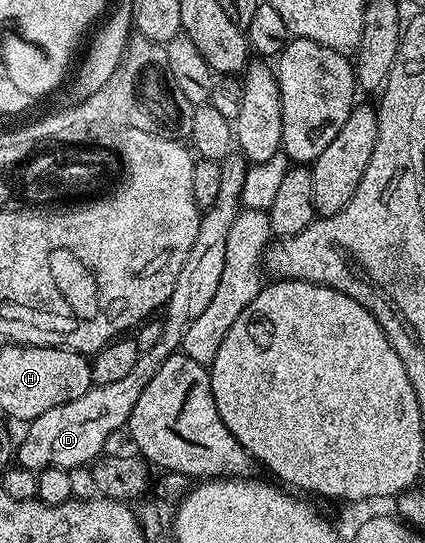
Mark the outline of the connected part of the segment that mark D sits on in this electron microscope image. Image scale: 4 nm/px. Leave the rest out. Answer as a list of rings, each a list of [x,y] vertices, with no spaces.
[[[239,154],[229,155],[221,161],[221,186],[217,186],[217,198],[200,215],[197,238],[193,238],[193,250],[189,250],[189,258],[185,258],[185,266],[181,266],[177,282],[173,282],[173,294],[169,294],[162,313],[164,316],[161,316],[161,338],[153,342],[153,346],[140,351],[133,370],[129,370],[125,378],[117,382],[95,384],[85,394],[81,394],[81,398],[53,406],[53,410],[45,410],[45,414],[30,421],[26,425],[27,433],[23,441],[17,444],[17,460],[22,467],[32,470],[70,470],[90,465],[104,451],[102,448],[106,446],[107,439],[114,432],[122,433],[126,429],[133,406],[137,406],[137,398],[141,398],[141,390],[149,386],[153,374],[161,370],[165,361],[180,351],[185,332],[208,309],[209,302],[213,301],[224,269],[229,230],[241,209],[242,187],[248,167],[247,161]]]

